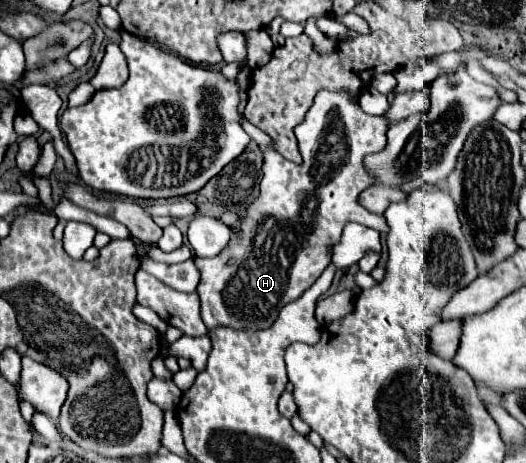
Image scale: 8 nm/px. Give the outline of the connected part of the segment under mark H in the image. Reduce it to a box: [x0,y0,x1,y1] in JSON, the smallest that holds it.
[194,90,388,328]

